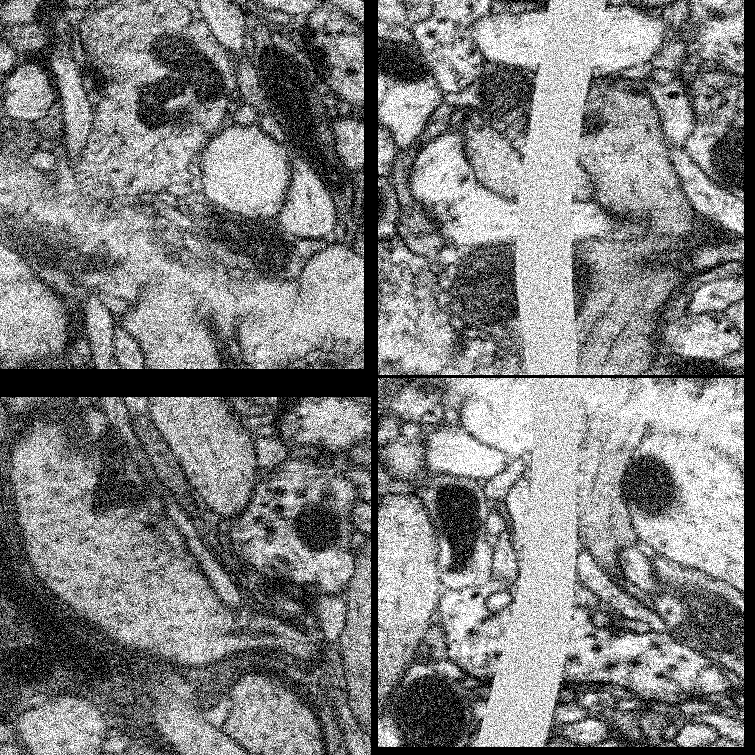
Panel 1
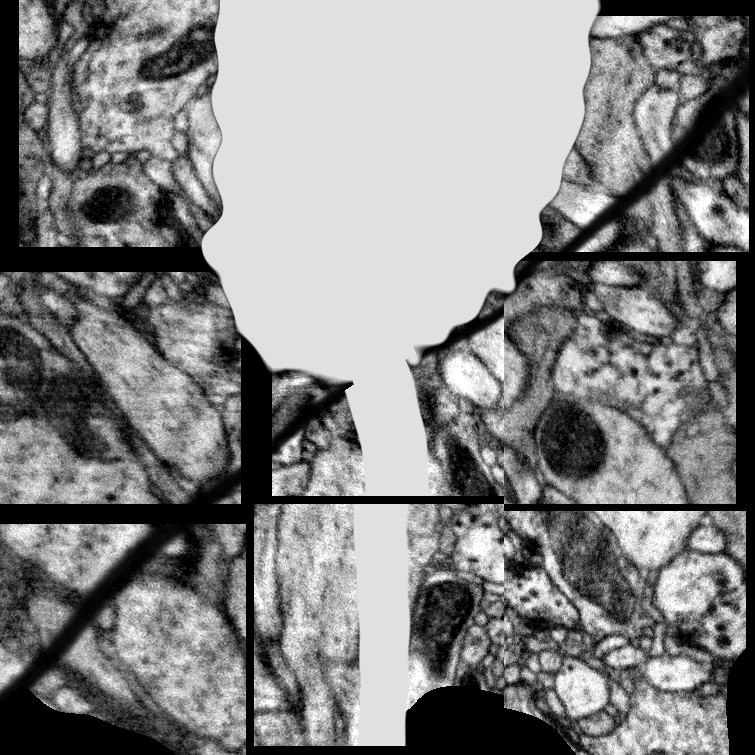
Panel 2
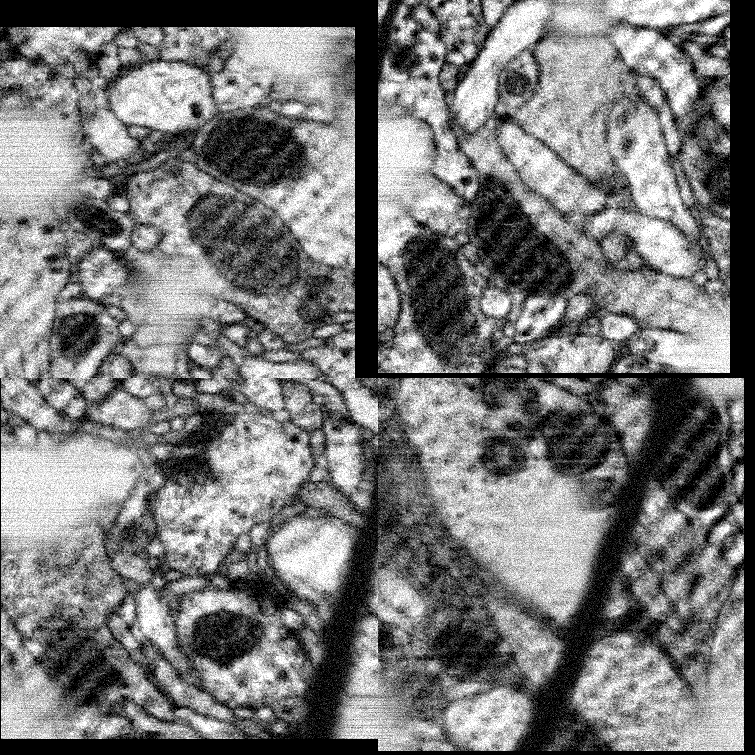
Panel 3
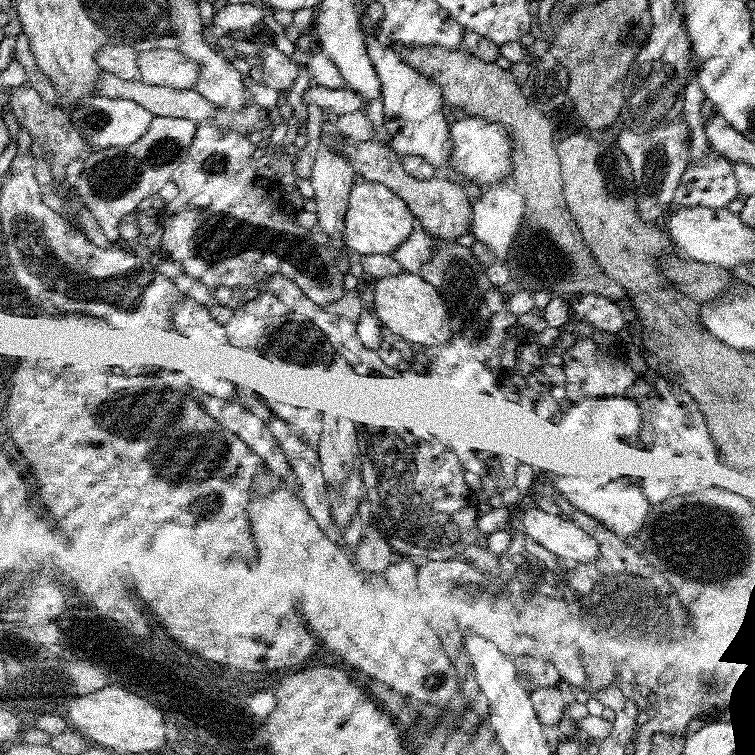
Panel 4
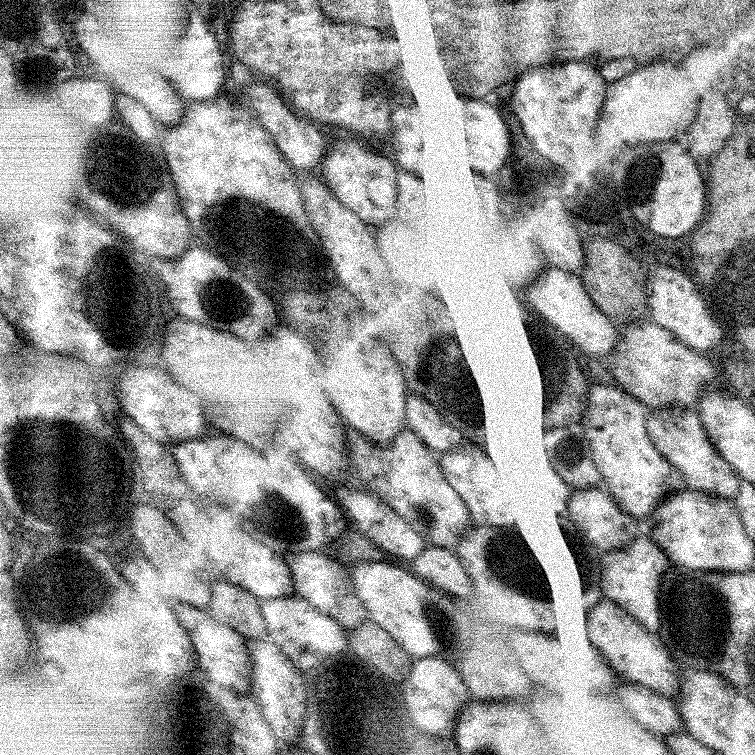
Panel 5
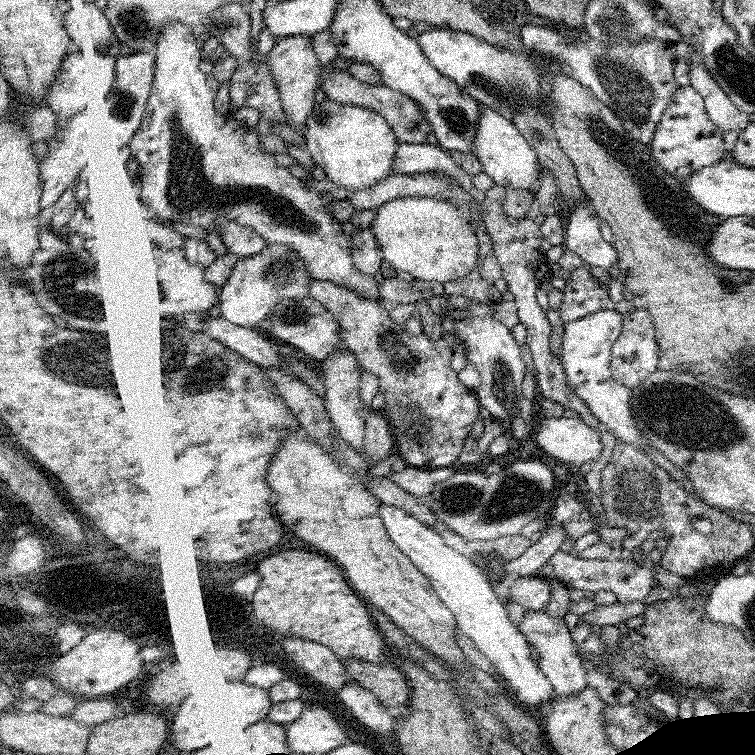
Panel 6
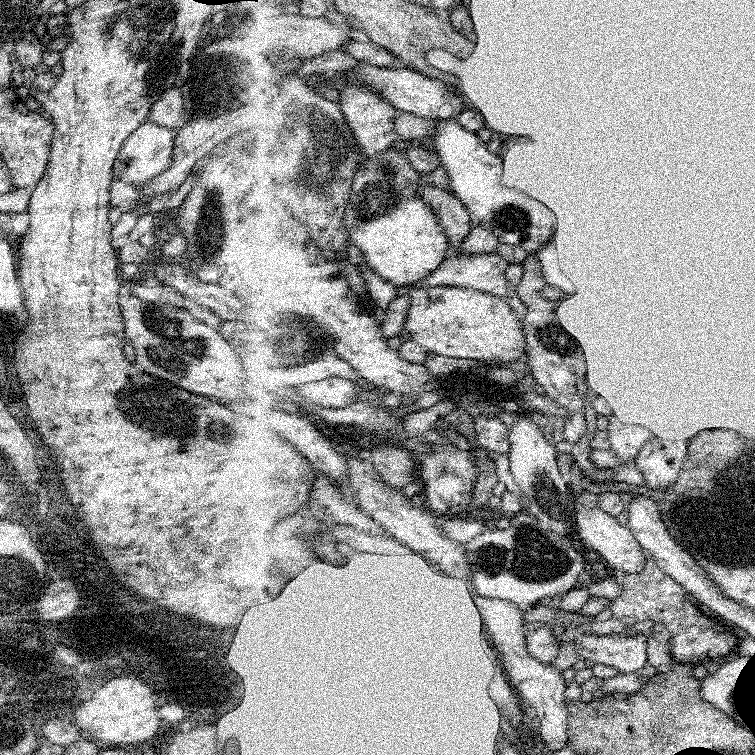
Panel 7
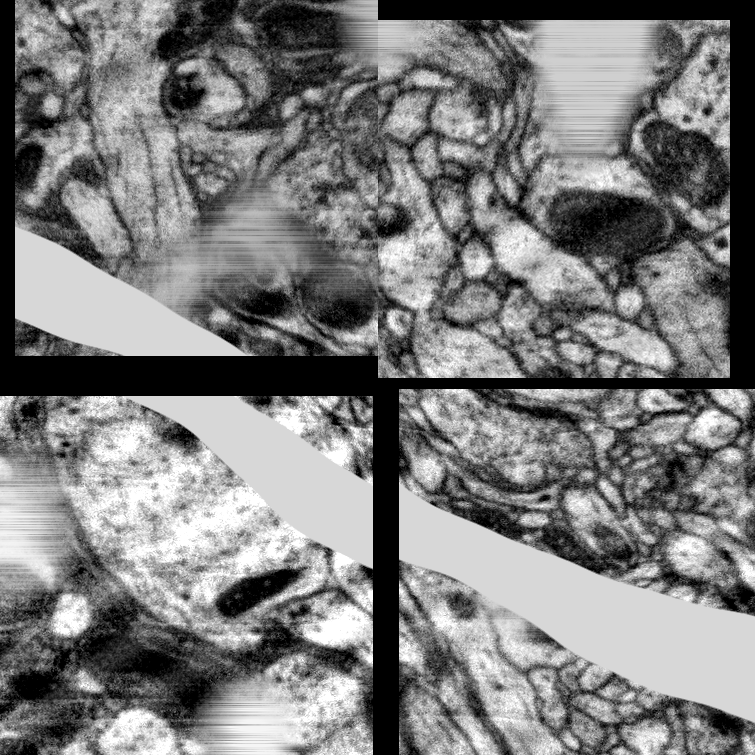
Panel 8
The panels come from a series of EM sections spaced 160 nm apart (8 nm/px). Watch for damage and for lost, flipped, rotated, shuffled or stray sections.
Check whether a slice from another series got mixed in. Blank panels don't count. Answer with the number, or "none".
5

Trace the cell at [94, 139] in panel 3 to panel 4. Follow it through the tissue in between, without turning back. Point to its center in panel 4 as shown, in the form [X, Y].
[564, 538]

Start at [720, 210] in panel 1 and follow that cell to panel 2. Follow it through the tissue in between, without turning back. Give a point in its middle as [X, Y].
[717, 220]

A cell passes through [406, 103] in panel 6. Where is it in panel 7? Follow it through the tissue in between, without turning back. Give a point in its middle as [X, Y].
[455, 217]

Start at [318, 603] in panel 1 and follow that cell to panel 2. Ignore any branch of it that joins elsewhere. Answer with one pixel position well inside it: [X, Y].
[283, 483]

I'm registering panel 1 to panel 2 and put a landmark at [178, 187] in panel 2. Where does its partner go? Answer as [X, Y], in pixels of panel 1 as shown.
[201, 216]

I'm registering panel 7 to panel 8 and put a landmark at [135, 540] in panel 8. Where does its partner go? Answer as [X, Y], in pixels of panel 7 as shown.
[135, 522]

